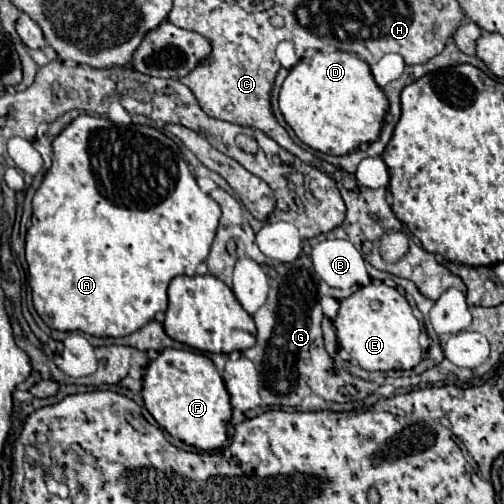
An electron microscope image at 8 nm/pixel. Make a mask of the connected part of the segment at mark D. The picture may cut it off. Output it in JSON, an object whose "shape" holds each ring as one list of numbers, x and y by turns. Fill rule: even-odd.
{"shape":[[313,52,311,56,305,56,299,60,297,66,293,66,281,86,279,92,279,108,283,112,285,122,293,128,297,138,307,144,309,148,325,154,347,154,361,144,371,144,379,138,383,116,389,108,387,96,383,90,371,80,369,64,357,58,351,52]]}

